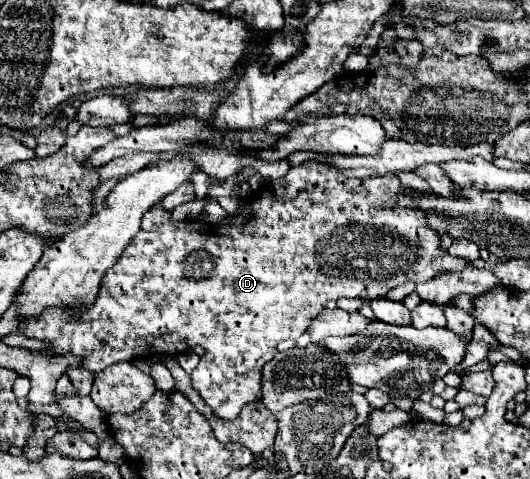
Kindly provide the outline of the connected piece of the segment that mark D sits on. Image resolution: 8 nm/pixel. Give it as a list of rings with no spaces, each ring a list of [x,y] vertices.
[[[305,161],[299,167],[291,167],[289,173],[283,179],[277,179],[269,183],[269,187],[259,191],[259,197],[251,197],[251,203],[243,203],[239,215],[233,219],[231,227],[221,227],[221,225],[211,225],[205,221],[175,221],[171,219],[169,213],[163,213],[159,209],[159,201],[155,207],[151,207],[143,215],[141,231],[135,235],[131,245],[125,247],[121,253],[119,261],[107,271],[101,283],[101,293],[93,307],[87,307],[79,311],[75,317],[69,317],[67,311],[63,309],[47,309],[43,317],[35,317],[35,321],[27,321],[21,333],[37,339],[47,339],[53,345],[53,353],[73,353],[83,357],[83,367],[89,369],[91,373],[103,371],[107,365],[115,365],[115,361],[131,361],[135,357],[143,357],[149,353],[181,353],[189,347],[201,345],[205,349],[205,355],[201,357],[201,363],[193,369],[191,379],[193,379],[193,389],[199,393],[199,397],[205,401],[205,405],[211,409],[211,413],[223,421],[233,421],[239,417],[241,409],[249,403],[261,401],[261,375],[263,375],[263,365],[269,363],[275,357],[275,347],[281,339],[293,339],[301,337],[311,321],[325,309],[327,301],[337,301],[341,297],[347,299],[375,299],[375,297],[385,297],[391,289],[413,281],[413,283],[425,283],[431,281],[431,277],[437,277],[439,273],[457,273],[459,269],[467,267],[467,259],[449,255],[447,249],[441,247],[441,235],[427,225],[425,211],[415,205],[413,201],[413,189],[401,185],[401,181],[395,175],[385,175],[385,177],[369,177],[369,179],[349,179],[343,177],[333,165],[323,165],[323,161]]]

